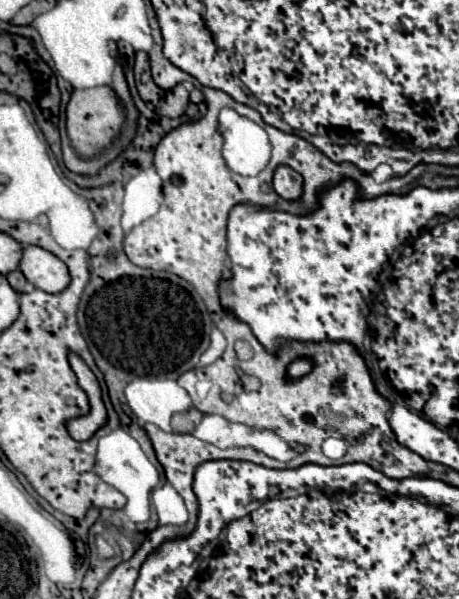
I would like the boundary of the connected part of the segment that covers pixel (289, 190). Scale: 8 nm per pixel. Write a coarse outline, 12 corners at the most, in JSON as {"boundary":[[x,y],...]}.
{"boundary":[[288,166],[274,172],[274,190],[300,200],[302,176]]}

